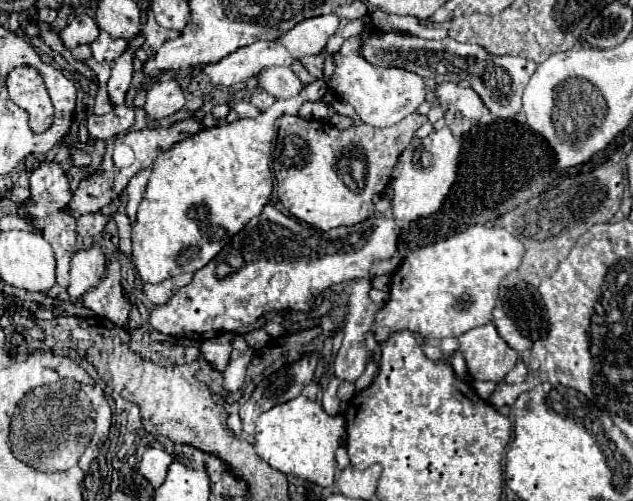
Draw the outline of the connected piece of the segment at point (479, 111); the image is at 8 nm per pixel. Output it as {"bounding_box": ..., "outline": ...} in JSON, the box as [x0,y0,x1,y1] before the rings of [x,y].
{"bounding_box":[435,83,489,119],"outline":[[[443,83],[435,91],[435,95],[443,105],[453,107],[455,111],[463,113],[469,119],[479,119],[479,117],[489,113],[489,109],[481,101],[481,97],[471,87],[459,87],[455,83]]]}

